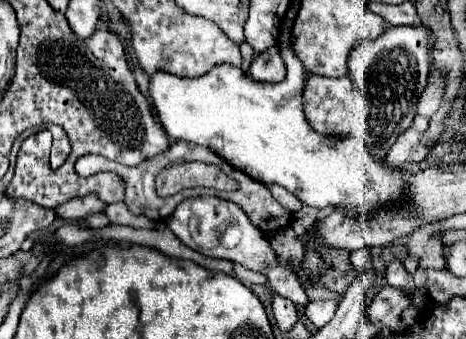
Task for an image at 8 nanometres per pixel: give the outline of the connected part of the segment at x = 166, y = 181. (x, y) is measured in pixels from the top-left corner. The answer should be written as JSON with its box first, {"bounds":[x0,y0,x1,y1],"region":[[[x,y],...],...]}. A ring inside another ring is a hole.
{"bounds":[156,162,238,196],"region":[[[202,162],[170,166],[156,176],[158,196],[174,196],[180,190],[196,188],[200,184],[206,184],[208,188],[216,188],[216,190],[238,188],[238,184],[232,178],[228,178],[224,172],[214,168],[214,164],[202,164]]]}

